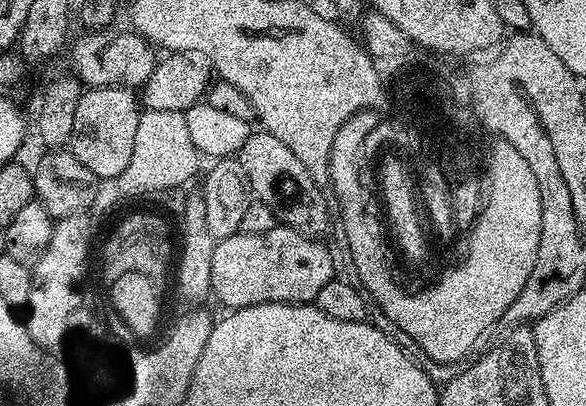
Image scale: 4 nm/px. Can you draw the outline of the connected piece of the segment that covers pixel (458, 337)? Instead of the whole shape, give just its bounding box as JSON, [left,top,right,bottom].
[329,109,543,365]

